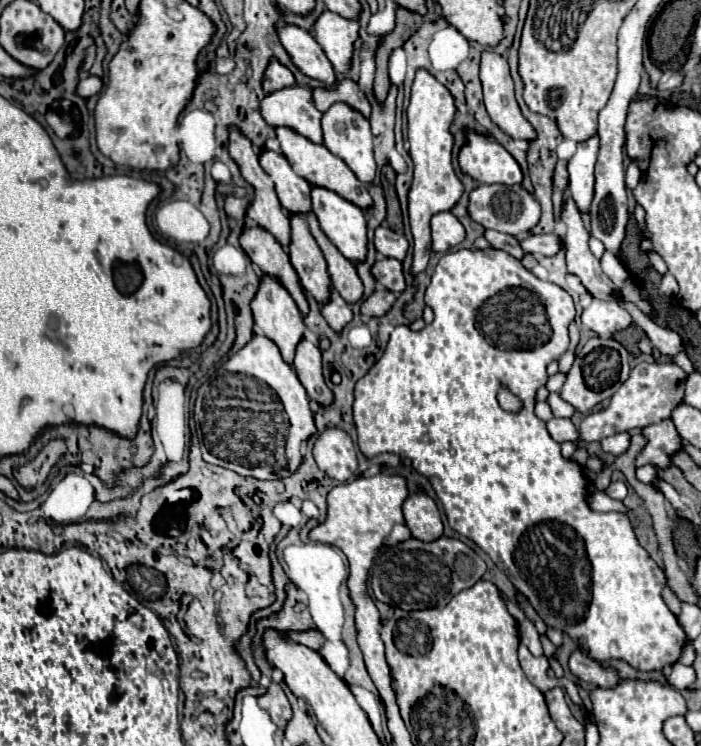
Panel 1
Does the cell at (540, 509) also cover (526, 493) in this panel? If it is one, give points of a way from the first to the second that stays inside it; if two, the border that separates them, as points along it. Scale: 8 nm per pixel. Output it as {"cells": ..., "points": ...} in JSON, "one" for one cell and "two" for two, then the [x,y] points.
{"cells":"one","points":[[534,501]]}

